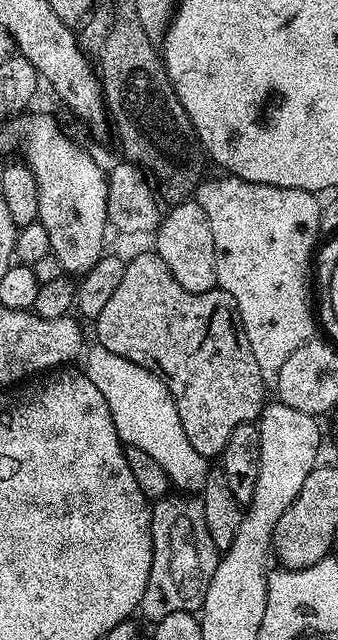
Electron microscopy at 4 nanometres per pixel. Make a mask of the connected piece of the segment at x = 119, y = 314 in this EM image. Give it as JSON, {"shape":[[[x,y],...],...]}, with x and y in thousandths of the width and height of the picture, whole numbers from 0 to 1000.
{"shape":[[[459,394],[405,397],[393,405],[385,402],[373,408],[364,438],[352,442],[352,450],[340,450],[340,456],[305,481],[305,488],[293,488],[293,494],[281,498],[281,509],[287,509],[284,533],[305,544],[317,544],[317,550],[340,550],[340,556],[364,556],[376,563],[435,575],[450,584],[467,584],[485,594],[491,606],[500,608],[518,625],[518,638],[530,638],[530,658],[541,663],[541,675],[553,675],[553,688],[565,688],[577,706],[589,706],[604,716],[630,719],[657,709],[672,700],[672,688],[683,688],[683,675],[695,675],[695,669],[707,669],[707,663],[757,661],[769,655],[772,642],[790,633],[790,620],[784,622],[790,598],[766,581],[766,569],[754,569],[754,555],[743,550],[743,538],[731,538],[731,519],[719,519],[719,506],[695,469],[669,453],[633,450],[586,459],[553,456],[553,450],[541,450],[541,444],[530,444],[530,438],[518,438],[518,431],[506,431],[494,413],[482,413],[470,398]]]}

